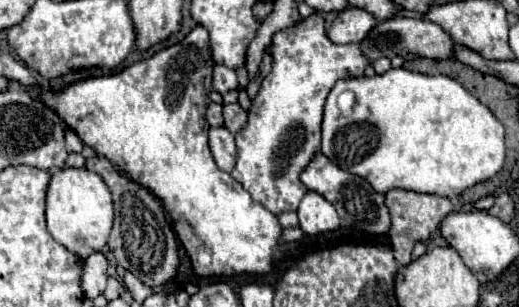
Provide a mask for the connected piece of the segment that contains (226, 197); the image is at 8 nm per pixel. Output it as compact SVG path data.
M195 26L181 42L155 52L147 60L135 62L117 74L91 76L61 90L29 86L29 94L33 100L39 100L55 110L57 116L79 136L79 140L95 150L95 154L117 164L125 174L159 198L165 212L173 218L175 234L189 252L195 274L267 274L271 270L273 250L283 228L277 216L263 204L255 202L231 174L219 170L211 156L207 144L209 124L205 120L211 70L213 58L209 48L209 32L203 26Z

